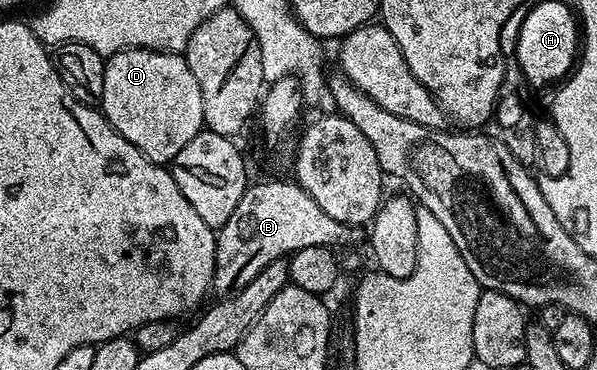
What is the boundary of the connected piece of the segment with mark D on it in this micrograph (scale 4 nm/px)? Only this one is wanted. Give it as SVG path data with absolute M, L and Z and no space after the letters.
M123 50L117 54L107 55L104 64L104 75L102 76L102 96L98 106L106 121L123 138L130 140L130 144L134 144L134 148L138 148L138 152L145 154L151 162L171 164L174 156L178 156L178 152L182 152L182 148L186 148L186 144L190 144L190 140L194 140L194 136L198 136L198 132L205 129L204 113L202 112L202 88L198 88L198 80L194 80L194 72L190 72L190 64L185 60L183 53L180 52L169 52L167 50Z

